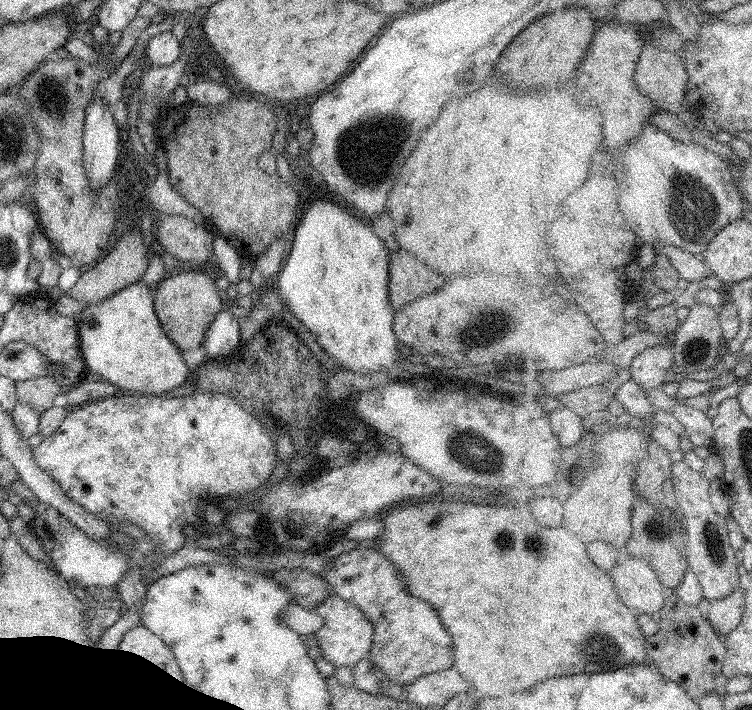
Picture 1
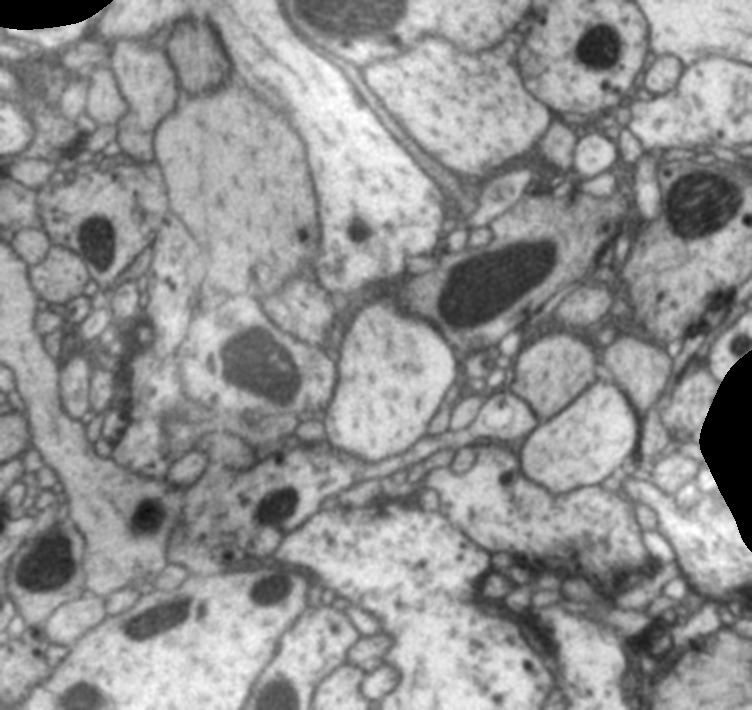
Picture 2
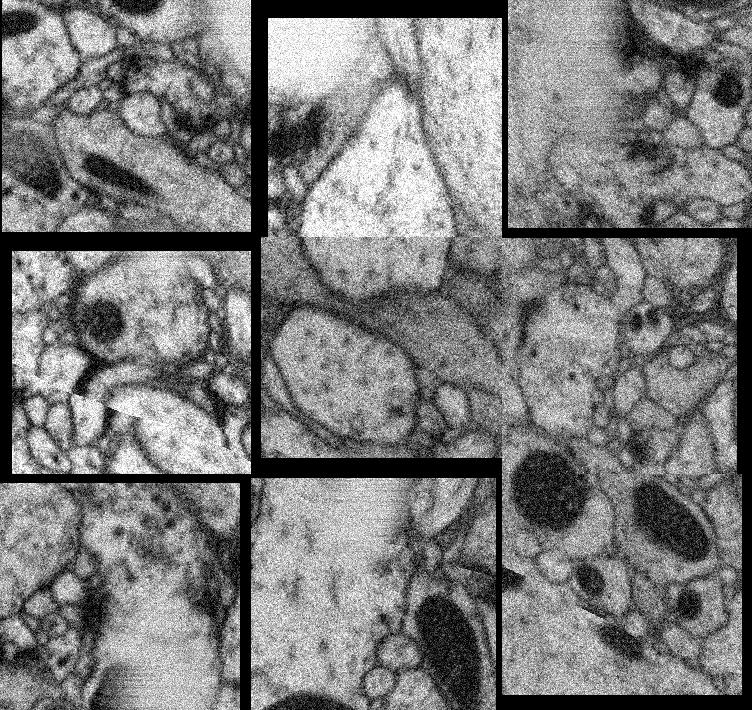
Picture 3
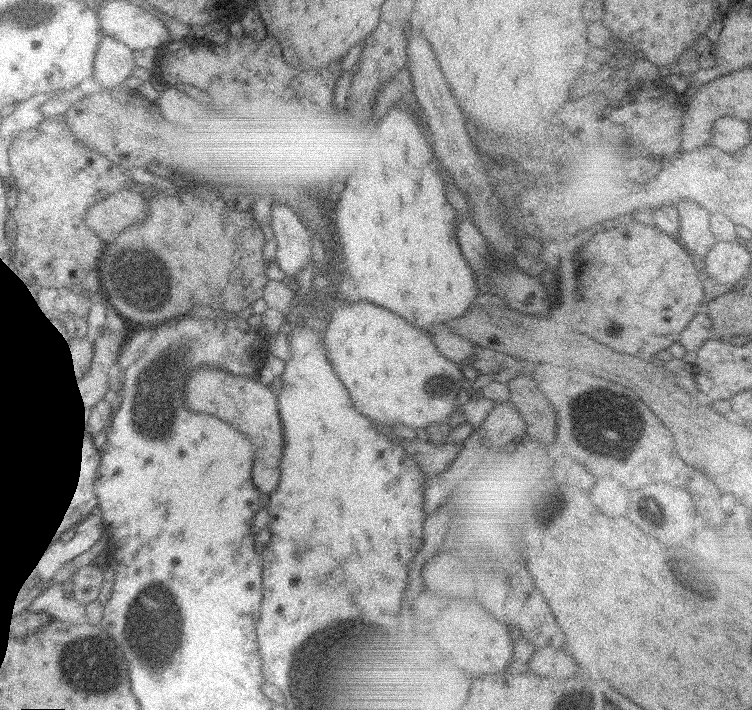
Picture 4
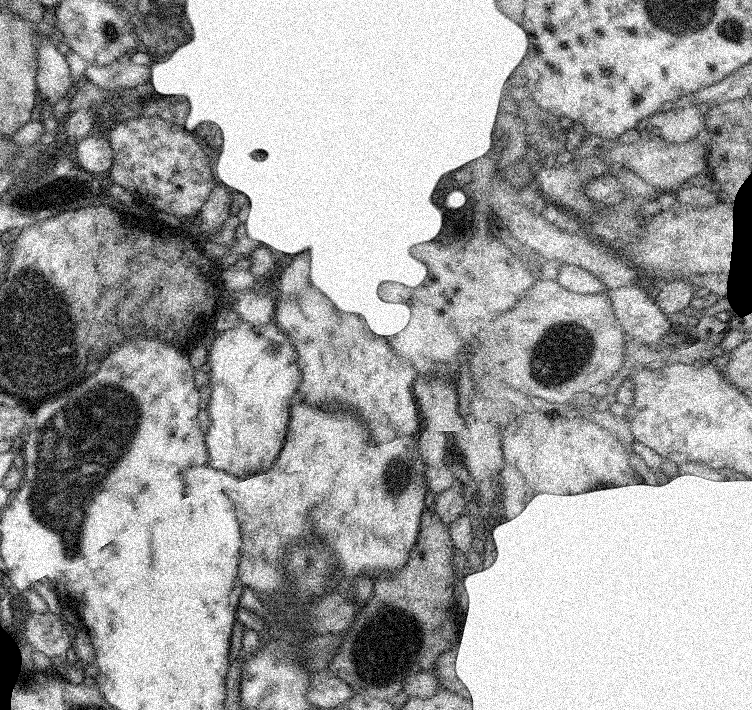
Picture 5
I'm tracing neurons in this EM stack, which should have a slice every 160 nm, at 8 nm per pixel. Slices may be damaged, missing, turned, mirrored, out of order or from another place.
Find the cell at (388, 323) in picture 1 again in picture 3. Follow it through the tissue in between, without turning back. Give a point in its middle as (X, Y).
(354, 383)

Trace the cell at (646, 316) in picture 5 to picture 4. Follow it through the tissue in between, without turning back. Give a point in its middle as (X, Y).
(697, 234)

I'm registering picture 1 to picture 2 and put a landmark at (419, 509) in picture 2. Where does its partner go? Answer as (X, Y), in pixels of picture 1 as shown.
(299, 449)

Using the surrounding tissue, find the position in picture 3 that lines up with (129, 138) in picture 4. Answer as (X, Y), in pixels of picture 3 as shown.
(90, 147)

